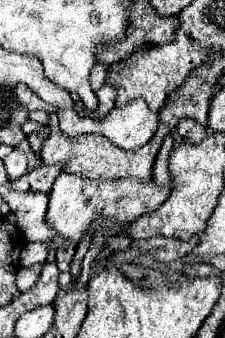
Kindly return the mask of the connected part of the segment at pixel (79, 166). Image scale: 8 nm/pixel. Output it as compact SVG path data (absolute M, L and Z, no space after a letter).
M51 112L49 114L51 122L51 134L43 142L41 148L41 160L43 164L59 164L65 172L91 178L91 180L117 180L117 178L137 178L141 182L149 182L153 176L153 162L157 156L157 150L161 148L161 134L167 134L167 130L159 130L157 138L149 140L143 148L139 150L121 150L113 142L109 142L105 136L79 136L79 138L69 138L59 130L57 116Z

